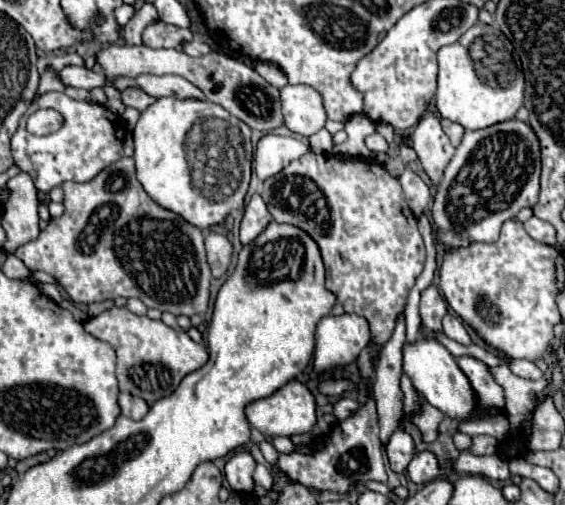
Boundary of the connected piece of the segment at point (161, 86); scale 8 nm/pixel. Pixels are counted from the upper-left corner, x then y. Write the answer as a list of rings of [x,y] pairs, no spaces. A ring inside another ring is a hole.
[[[141,75],[135,79],[121,77],[121,79],[115,79],[115,85],[121,91],[125,87],[141,87],[145,93],[153,97],[177,97],[177,99],[205,101],[205,93],[197,89],[197,85],[177,75]]]

